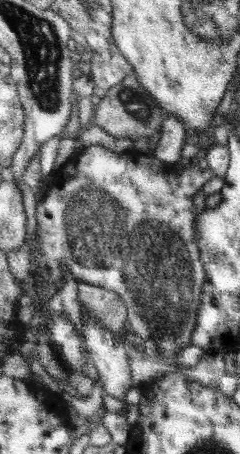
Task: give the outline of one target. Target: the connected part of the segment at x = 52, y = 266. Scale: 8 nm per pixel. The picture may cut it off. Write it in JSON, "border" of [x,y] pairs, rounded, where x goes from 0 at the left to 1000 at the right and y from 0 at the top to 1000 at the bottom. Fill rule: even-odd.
{"border":[[[421,319],[342,326],[225,383],[225,412],[150,456],[154,504],[133,522],[163,604],[183,617],[246,628],[263,619],[267,590],[321,619],[392,626],[500,650],[525,672],[533,716],[579,756],[642,751],[667,760],[658,786],[729,791],[771,764],[800,760],[800,733],[817,725],[825,676],[850,628],[850,586],[808,515],[817,456],[808,430],[896,388],[867,368],[842,377],[808,359],[742,381],[696,361],[625,348],[483,341]]]}

